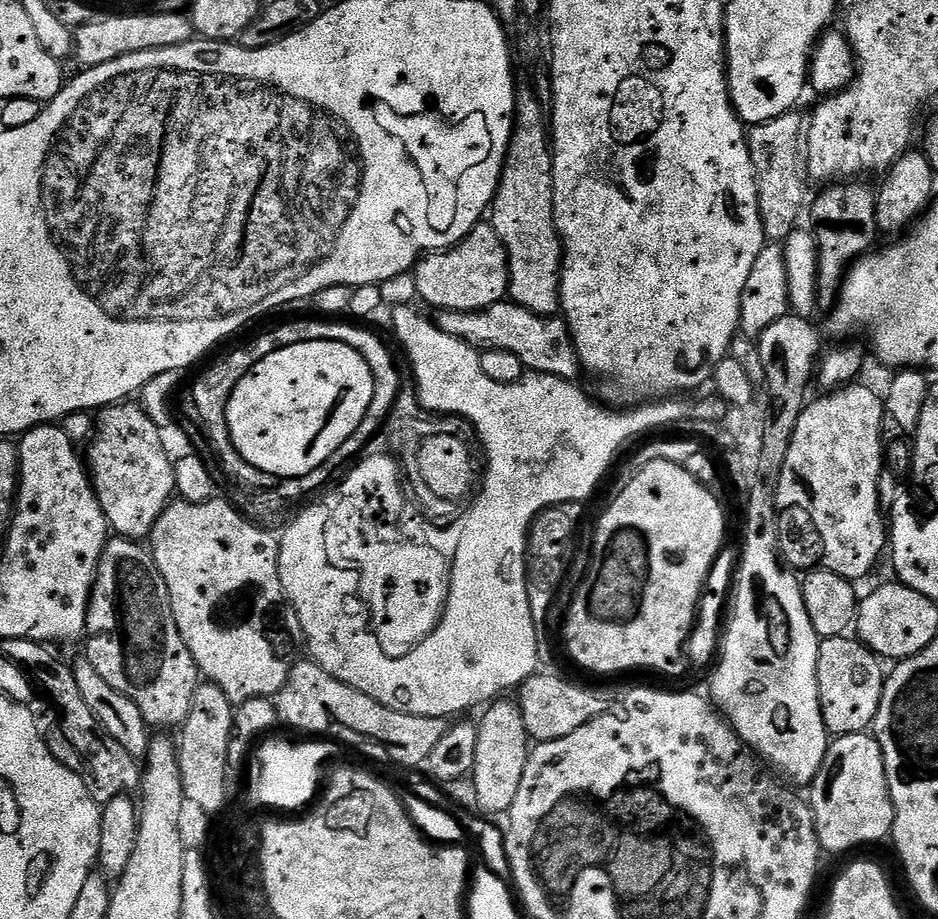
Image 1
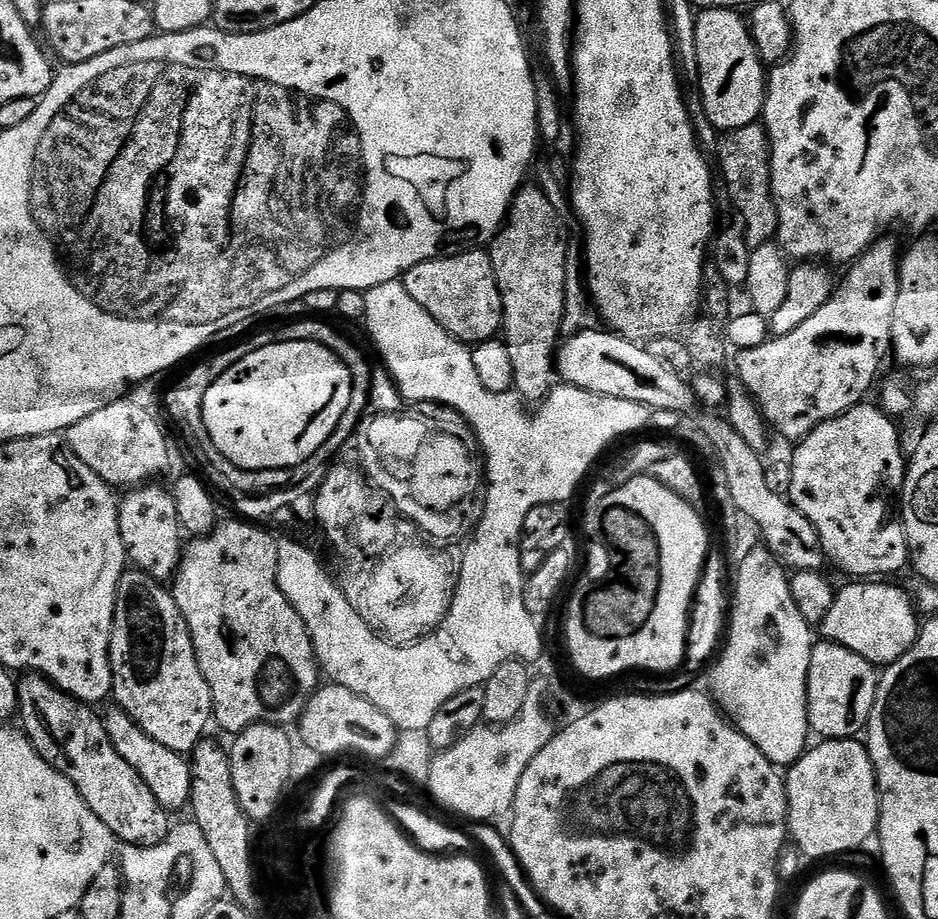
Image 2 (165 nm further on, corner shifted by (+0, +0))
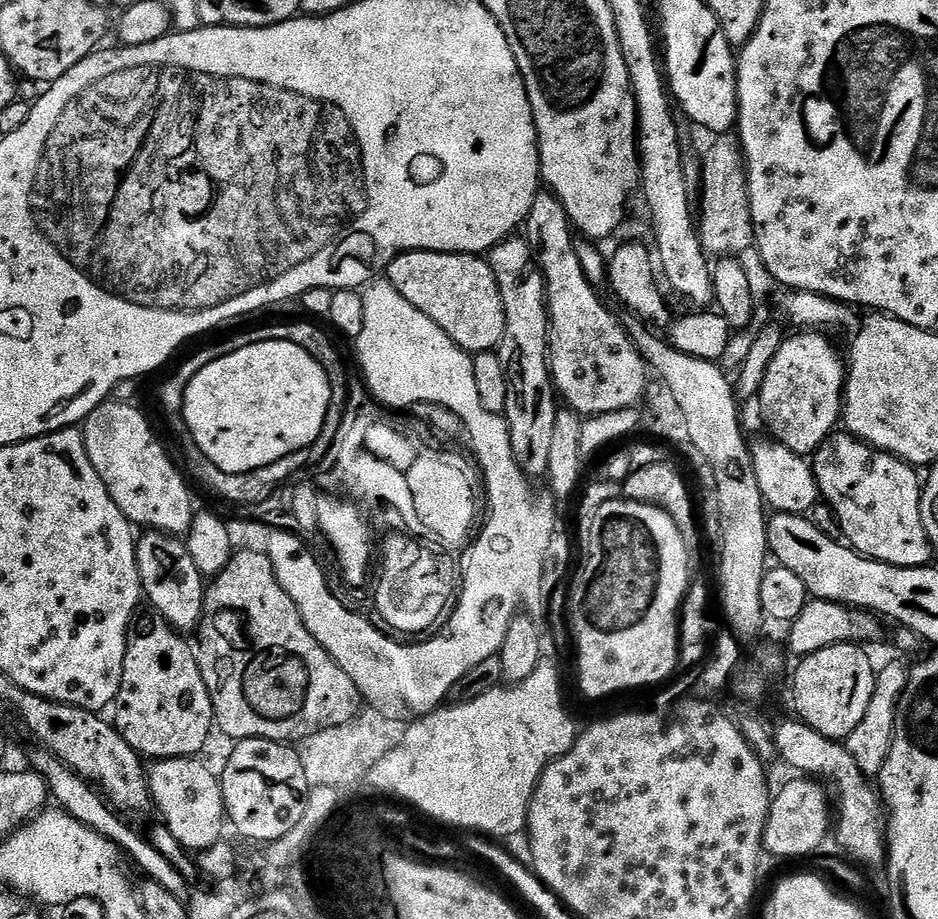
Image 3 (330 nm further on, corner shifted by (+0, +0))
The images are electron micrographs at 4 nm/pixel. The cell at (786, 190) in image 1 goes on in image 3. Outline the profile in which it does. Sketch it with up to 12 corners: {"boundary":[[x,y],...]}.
{"boundary":[[716,138],[700,168],[698,235],[736,258],[754,244],[740,145]]}

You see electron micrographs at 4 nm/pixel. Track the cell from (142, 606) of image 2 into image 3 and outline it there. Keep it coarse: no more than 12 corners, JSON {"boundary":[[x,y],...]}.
{"boundary":[[158,614],[128,630],[114,723],[149,761],[214,732],[196,652]]}

